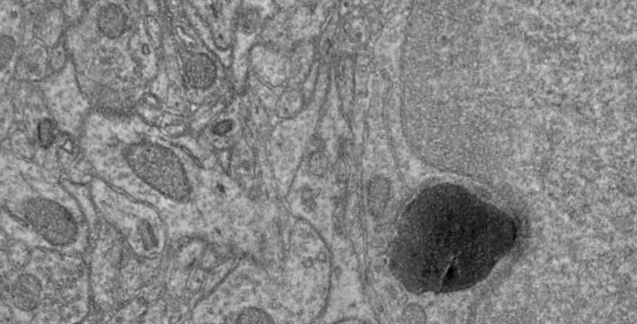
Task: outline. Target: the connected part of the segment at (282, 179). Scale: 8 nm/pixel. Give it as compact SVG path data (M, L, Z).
M326 63L320 64L311 100L306 102L305 106L294 116L285 120L275 121L271 132L266 138L268 160L273 171L277 194L280 199L284 199L288 194L305 150L312 139L316 137L317 126L322 115L330 82L330 66L330 64Z

